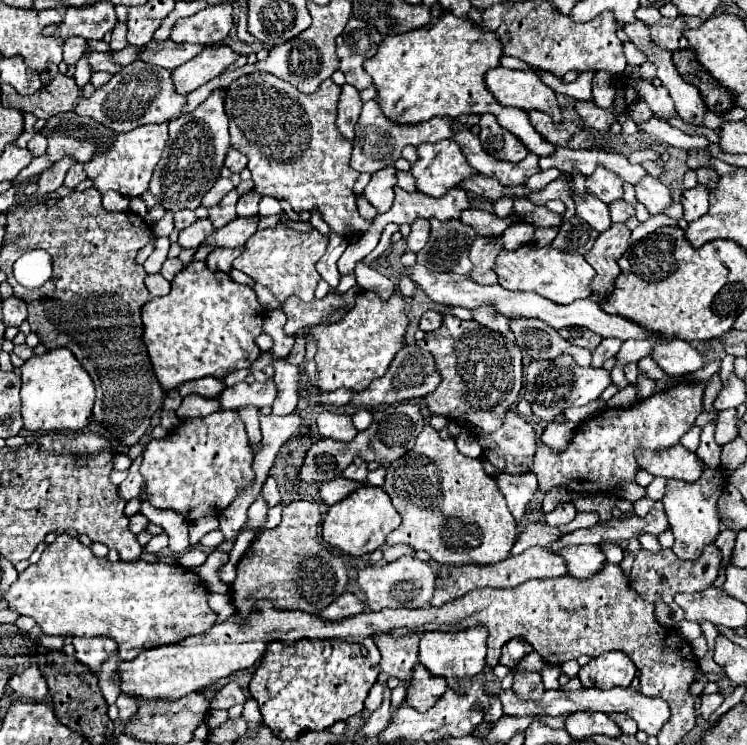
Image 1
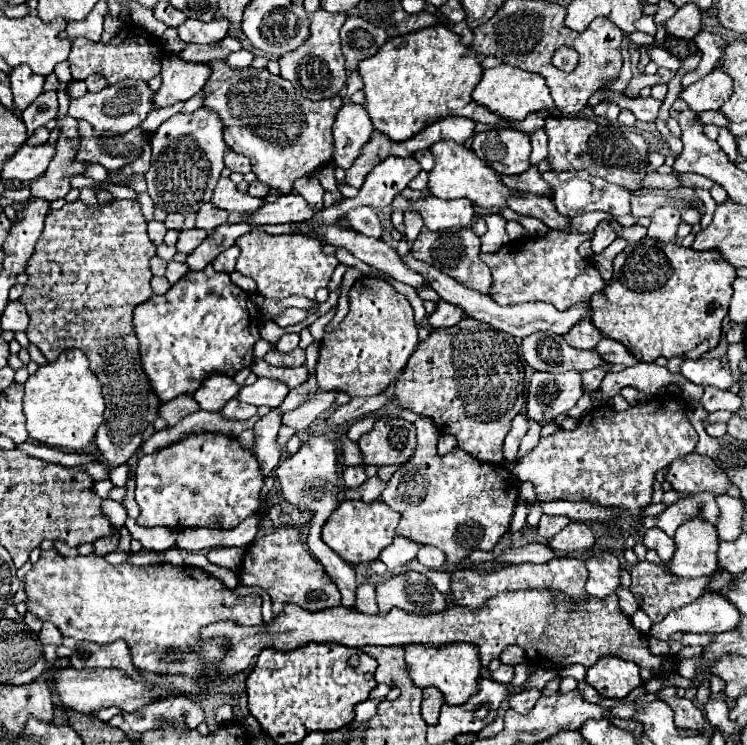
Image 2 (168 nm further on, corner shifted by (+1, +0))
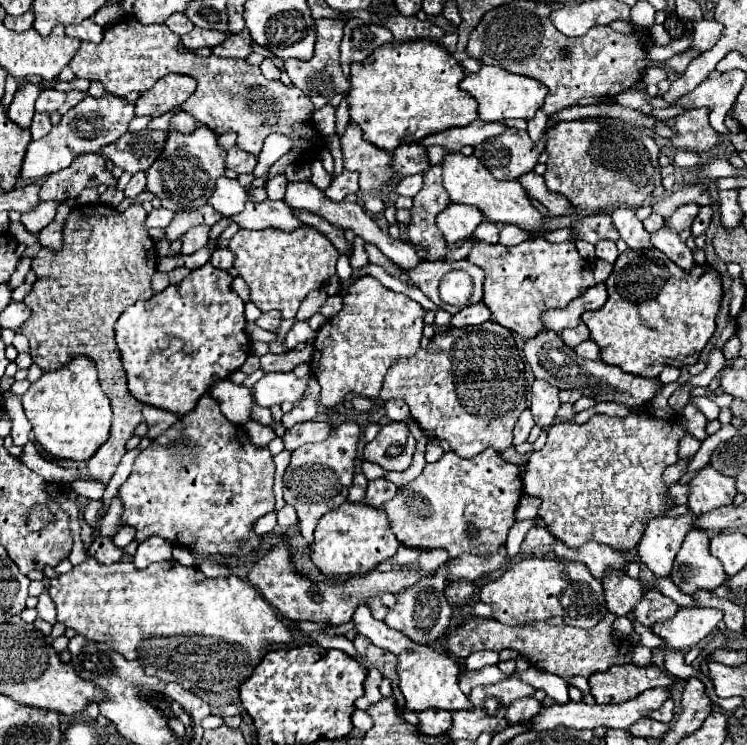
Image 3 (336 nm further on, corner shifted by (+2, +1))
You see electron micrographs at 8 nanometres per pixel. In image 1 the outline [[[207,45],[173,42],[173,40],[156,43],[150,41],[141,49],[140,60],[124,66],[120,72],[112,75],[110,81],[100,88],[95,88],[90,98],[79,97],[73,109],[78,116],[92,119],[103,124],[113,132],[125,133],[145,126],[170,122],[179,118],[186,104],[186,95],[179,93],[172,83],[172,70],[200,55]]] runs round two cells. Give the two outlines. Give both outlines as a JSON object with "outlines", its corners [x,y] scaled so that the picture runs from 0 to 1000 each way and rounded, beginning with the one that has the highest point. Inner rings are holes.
{"outlines":[[[[232,54],[209,58],[201,55],[195,63],[189,66],[187,78],[191,82],[214,89],[222,94],[233,94],[237,89],[244,89],[249,83],[268,74],[277,60],[232,56]]],[[[187,79],[166,89],[161,97],[150,101],[147,109],[139,115],[127,118],[120,132],[107,129],[98,149],[104,156],[138,166],[138,170],[151,177],[167,179],[195,166],[225,165],[233,158],[240,158],[246,140],[249,140],[249,128],[233,118],[230,95],[205,89]]]]}

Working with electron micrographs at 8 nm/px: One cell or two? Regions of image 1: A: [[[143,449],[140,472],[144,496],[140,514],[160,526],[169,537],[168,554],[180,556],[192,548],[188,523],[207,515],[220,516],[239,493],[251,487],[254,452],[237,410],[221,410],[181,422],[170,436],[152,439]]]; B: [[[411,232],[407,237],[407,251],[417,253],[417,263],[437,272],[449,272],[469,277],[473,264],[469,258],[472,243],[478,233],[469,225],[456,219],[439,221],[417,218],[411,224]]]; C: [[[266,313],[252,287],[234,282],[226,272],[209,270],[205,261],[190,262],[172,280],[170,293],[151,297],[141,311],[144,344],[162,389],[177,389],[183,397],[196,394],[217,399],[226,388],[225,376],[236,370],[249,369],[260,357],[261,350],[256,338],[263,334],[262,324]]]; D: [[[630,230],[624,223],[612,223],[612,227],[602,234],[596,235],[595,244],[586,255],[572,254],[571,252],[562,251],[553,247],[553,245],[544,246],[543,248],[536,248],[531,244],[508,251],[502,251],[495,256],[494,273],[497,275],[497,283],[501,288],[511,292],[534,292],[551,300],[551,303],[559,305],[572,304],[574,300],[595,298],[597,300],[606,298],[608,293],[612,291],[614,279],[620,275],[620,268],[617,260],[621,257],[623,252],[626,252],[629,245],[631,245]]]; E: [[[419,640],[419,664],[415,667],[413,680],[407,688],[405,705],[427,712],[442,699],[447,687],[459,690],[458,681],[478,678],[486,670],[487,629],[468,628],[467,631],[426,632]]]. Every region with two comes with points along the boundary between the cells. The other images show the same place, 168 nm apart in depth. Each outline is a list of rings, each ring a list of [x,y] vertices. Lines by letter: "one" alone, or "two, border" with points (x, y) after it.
A: two, border (144, 496), (159, 510), (173, 510), (188, 521)
B: two, border (429, 221), (429, 236), (417, 253)
C: two, border (223, 379), (213, 375), (206, 375), (196, 379), (189, 379), (176, 388)
D: two, border (584, 256), (595, 272), (590, 283), (593, 297)
E: two, border (419, 664), (431, 674), (442, 678), (447, 686)

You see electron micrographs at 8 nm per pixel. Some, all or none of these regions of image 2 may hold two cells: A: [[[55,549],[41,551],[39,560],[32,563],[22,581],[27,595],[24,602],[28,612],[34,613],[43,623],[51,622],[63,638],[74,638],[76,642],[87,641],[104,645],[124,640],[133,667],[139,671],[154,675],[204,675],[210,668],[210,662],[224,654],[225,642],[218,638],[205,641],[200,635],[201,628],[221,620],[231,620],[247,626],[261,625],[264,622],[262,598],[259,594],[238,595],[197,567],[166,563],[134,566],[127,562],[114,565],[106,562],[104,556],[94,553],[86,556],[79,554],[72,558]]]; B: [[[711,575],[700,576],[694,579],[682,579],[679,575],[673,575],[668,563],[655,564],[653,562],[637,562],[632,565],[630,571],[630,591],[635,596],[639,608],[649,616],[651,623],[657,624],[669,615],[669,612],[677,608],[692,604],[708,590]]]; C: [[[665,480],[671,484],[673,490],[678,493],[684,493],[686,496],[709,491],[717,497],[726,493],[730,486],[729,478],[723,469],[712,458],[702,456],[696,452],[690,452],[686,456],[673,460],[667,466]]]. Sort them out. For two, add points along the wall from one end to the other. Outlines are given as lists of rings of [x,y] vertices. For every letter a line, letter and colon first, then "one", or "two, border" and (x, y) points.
A: one
B: one
C: one

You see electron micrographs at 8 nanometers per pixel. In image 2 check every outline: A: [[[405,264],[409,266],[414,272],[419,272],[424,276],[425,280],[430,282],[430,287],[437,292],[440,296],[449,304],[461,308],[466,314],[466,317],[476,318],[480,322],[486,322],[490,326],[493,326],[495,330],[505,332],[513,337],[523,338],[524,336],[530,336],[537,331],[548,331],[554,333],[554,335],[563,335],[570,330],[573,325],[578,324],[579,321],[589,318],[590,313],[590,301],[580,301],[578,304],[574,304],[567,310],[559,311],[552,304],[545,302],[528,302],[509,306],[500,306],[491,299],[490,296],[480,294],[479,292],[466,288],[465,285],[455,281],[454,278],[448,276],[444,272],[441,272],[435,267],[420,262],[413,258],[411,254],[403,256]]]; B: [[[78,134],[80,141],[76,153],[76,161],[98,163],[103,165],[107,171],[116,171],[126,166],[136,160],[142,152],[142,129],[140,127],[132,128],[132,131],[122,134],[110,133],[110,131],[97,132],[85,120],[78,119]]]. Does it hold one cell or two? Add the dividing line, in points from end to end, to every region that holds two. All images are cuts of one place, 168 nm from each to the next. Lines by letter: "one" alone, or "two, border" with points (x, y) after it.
A: one
B: one

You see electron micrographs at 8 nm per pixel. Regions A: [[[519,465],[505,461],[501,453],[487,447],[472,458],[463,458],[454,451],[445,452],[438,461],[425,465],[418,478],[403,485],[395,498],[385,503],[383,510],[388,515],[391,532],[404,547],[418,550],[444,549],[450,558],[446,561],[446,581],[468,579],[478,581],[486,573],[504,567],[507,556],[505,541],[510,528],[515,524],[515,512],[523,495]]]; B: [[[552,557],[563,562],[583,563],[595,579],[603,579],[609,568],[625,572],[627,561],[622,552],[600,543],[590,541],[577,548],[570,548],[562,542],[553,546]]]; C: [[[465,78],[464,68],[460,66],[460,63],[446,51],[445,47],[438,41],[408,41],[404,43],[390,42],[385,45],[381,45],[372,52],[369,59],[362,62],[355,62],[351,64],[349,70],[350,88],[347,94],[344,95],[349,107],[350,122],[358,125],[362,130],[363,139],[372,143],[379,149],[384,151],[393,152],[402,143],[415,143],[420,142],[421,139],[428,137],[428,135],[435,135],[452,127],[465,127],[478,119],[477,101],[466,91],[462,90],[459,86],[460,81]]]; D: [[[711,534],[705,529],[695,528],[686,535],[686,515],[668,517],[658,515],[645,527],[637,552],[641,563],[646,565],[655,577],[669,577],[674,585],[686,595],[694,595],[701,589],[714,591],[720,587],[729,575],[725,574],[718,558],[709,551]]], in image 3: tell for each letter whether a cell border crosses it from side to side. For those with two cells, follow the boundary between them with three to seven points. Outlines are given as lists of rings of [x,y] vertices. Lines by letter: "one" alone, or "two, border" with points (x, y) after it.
A: two, border (504, 546), (489, 555), (463, 553), (450, 558)
B: one
C: one
D: two, border (686, 535), (681, 547), (673, 558), (670, 575)

